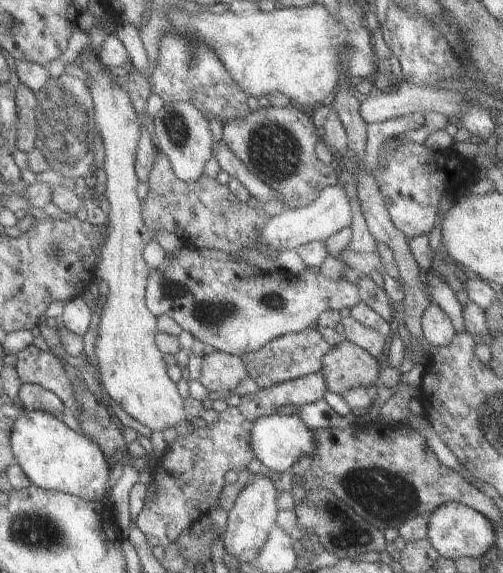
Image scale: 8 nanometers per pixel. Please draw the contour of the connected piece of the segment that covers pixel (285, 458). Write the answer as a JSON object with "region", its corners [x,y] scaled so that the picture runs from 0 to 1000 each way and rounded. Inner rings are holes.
{"region":[[[563,723],[519,724],[507,728],[495,742],[495,780],[499,791],[521,812],[523,820],[535,825],[577,822],[581,812],[598,801],[602,794],[618,796],[626,785],[626,766],[622,756],[586,724]]]}

